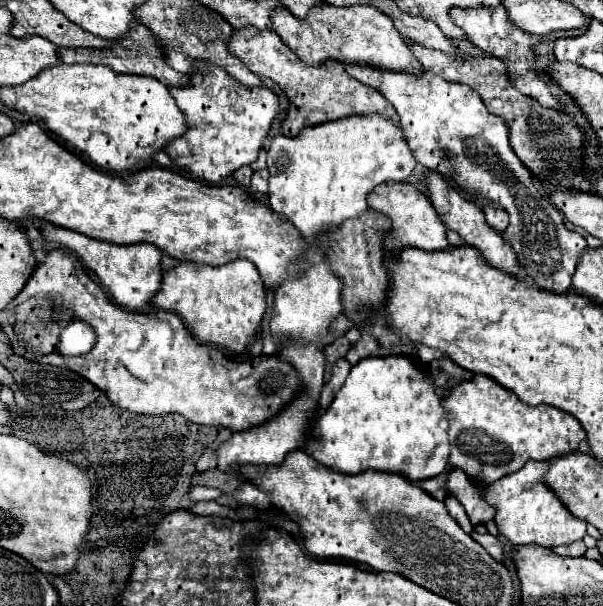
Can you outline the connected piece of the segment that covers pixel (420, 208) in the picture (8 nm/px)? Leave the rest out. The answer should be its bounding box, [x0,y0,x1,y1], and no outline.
[367,183,449,251]

